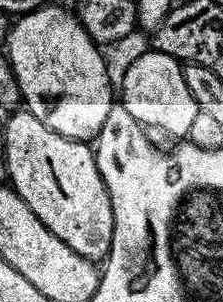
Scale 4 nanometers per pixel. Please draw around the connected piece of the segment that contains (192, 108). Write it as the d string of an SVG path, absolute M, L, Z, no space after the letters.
M149 49L126 69L124 80L118 84L118 95L122 100L122 106L134 121L138 121L145 128L157 127L168 135L187 136L194 117L198 117L200 106L194 101L194 93L186 85L186 77L181 60L173 55L167 55L155 49Z

